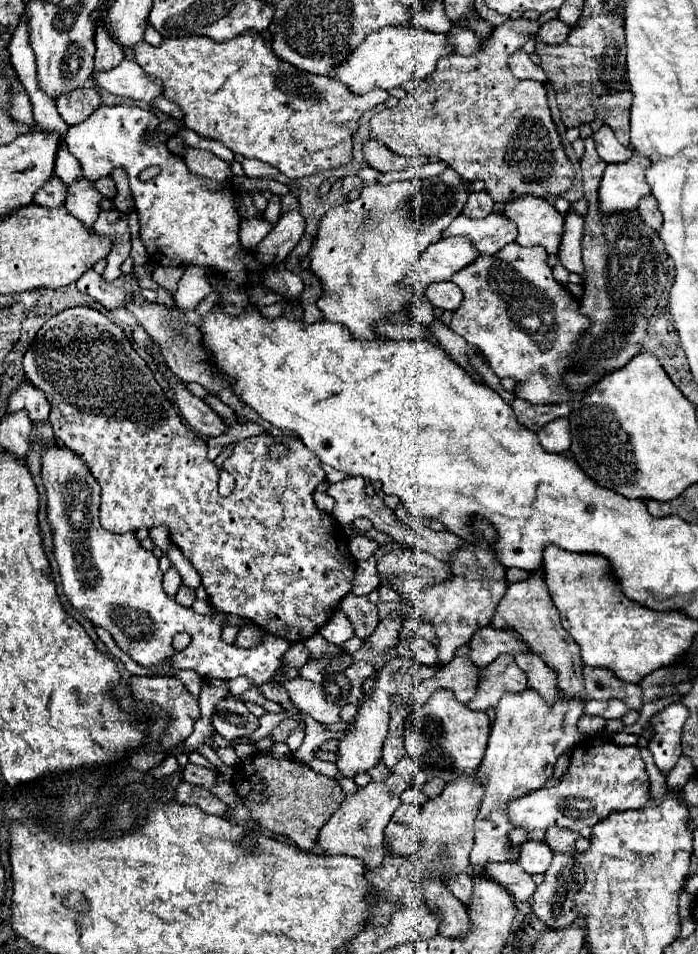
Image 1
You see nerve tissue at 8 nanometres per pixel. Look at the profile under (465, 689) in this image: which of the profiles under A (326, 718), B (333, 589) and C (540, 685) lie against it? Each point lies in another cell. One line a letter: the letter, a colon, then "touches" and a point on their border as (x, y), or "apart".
A: apart
B: apart
C: apart

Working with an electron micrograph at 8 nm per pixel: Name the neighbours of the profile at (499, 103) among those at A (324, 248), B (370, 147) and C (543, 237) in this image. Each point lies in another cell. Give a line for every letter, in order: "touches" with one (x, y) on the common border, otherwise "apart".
A: touches (457, 172)
B: touches (394, 152)
C: touches (525, 194)

